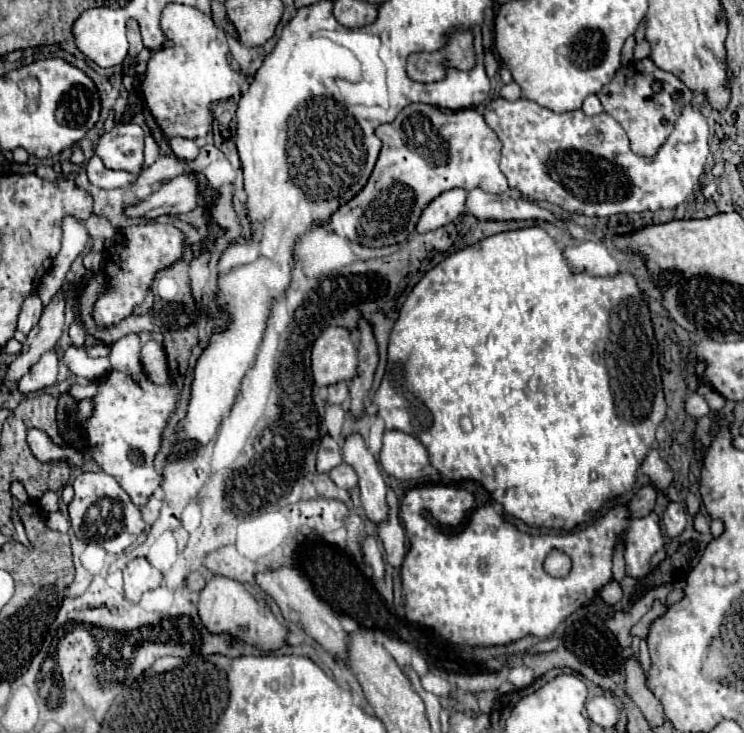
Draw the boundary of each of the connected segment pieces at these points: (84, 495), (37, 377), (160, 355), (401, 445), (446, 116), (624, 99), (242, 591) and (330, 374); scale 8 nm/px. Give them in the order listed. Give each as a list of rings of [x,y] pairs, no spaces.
[[[84,472],[74,478],[74,500],[68,504],[70,524],[80,542],[96,542],[110,546],[112,554],[124,552],[144,532],[144,520],[140,510],[132,504],[130,496],[122,490],[114,476],[106,472]]]
[[[54,350],[40,356],[40,360],[28,370],[28,374],[22,376],[18,382],[20,394],[36,394],[40,390],[52,388],[56,384],[56,372],[58,372],[58,356]]]
[[[146,342],[142,346],[140,354],[140,364],[146,374],[154,384],[164,384],[168,380],[168,364],[166,364],[166,352],[164,346],[158,342]]]
[[[398,430],[384,432],[380,464],[384,472],[396,480],[426,478],[432,470],[426,448],[414,436]]]
[[[422,102],[408,104],[394,122],[378,126],[376,134],[382,140],[382,150],[366,186],[324,224],[350,242],[366,248],[404,242],[414,232],[424,208],[452,188],[482,188],[488,194],[508,192],[508,180],[498,168],[502,144],[474,108],[454,112]]]
[[[650,58],[622,66],[614,80],[598,92],[604,112],[624,128],[630,138],[630,148],[638,156],[654,156],[660,150],[672,134],[682,108],[692,102],[692,96],[694,94],[680,78],[658,68]]]
[[[214,576],[208,580],[206,588],[200,592],[198,600],[198,614],[202,624],[208,628],[212,634],[228,634],[244,644],[252,644],[264,652],[278,650],[286,644],[286,634],[288,630],[270,614],[268,608],[258,606],[258,602],[252,598],[252,594],[236,580],[224,578],[224,576]]]
[[[326,328],[312,348],[312,374],[316,386],[350,382],[356,374],[356,348],[344,328]]]

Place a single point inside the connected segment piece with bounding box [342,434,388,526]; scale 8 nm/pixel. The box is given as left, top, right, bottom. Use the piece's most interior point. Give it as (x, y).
(373, 488)

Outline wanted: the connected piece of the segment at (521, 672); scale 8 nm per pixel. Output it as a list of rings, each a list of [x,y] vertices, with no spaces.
[[[516,666],[508,674],[508,682],[516,688],[524,688],[524,686],[532,684],[532,670],[526,666]]]

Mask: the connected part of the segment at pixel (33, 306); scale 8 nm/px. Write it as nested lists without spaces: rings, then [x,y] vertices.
[[[32,292],[22,302],[22,308],[18,314],[18,330],[26,336],[30,332],[30,328],[38,324],[40,316],[42,316],[42,302],[40,302],[38,292]]]

